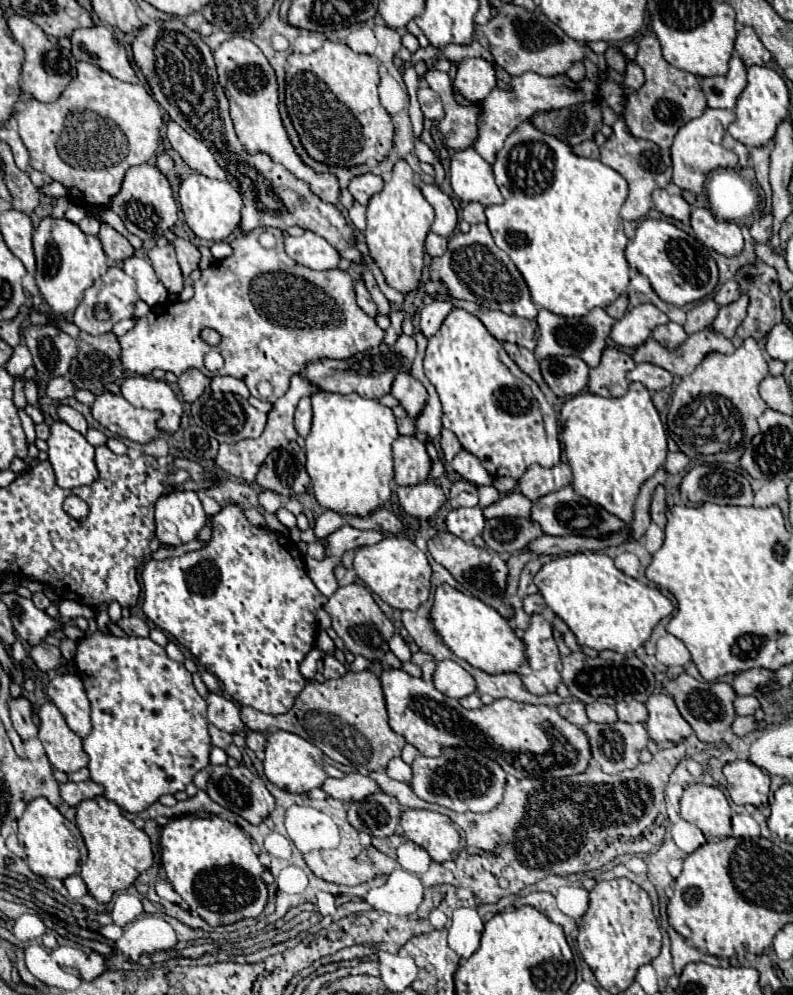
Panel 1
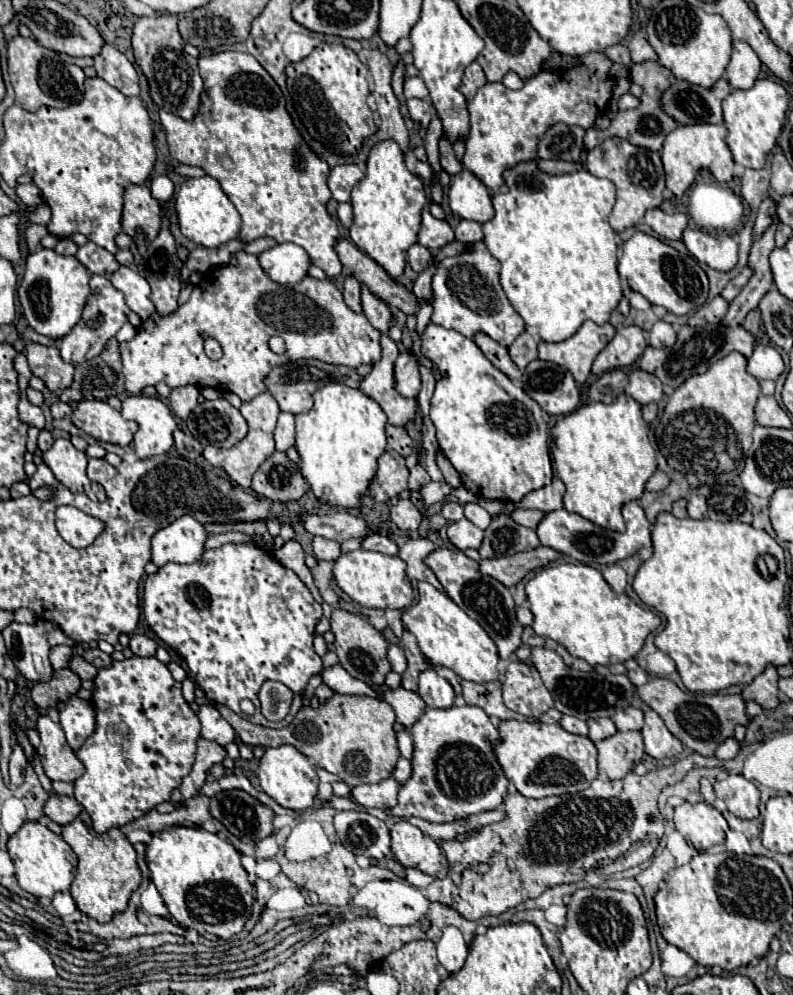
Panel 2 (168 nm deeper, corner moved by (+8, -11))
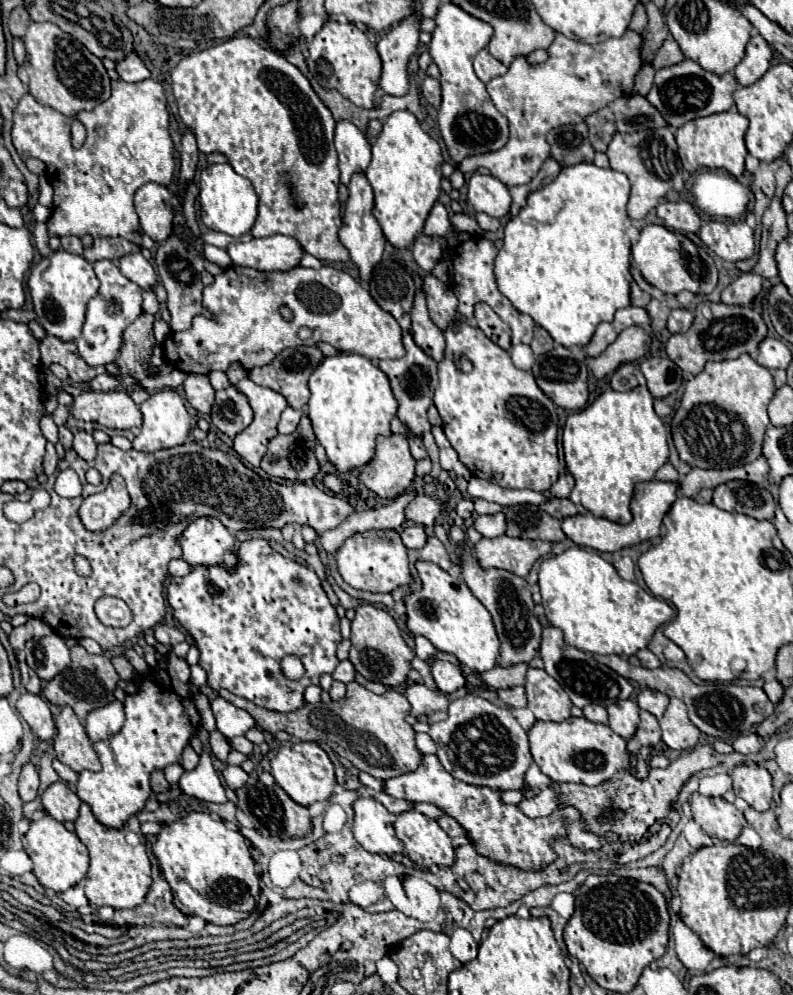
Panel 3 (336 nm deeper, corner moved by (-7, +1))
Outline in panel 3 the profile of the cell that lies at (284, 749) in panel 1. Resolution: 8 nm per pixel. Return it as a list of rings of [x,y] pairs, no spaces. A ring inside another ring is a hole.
[[[296,742],[296,744],[282,746],[272,760],[270,772],[276,778],[278,786],[300,806],[310,806],[314,802],[328,800],[336,786],[334,766],[328,754],[316,742]]]

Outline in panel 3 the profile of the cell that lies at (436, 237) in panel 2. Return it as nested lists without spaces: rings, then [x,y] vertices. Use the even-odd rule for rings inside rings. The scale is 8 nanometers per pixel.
[[[436,202],[432,206],[432,210],[430,210],[430,214],[428,214],[426,222],[424,222],[424,230],[422,232],[426,236],[440,236],[440,238],[452,234],[452,224],[448,220],[448,212],[440,202]]]

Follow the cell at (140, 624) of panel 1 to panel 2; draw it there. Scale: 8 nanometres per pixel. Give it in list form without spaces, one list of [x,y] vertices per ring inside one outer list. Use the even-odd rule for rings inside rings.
[[[133,634],[131,642],[129,642],[129,648],[137,656],[153,656],[157,644],[155,644],[155,640],[151,640],[151,638],[143,636],[143,634]]]

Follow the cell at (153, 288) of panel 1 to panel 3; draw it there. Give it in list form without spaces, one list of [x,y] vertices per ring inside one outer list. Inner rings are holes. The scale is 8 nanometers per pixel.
[[[128,254],[120,258],[120,272],[132,282],[136,282],[140,288],[156,286],[156,272],[142,254]]]

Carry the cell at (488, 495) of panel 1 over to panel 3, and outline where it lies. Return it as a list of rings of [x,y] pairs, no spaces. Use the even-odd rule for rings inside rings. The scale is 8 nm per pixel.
[[[474,500],[476,504],[476,512],[478,514],[496,514],[502,510],[500,504],[494,504],[494,502],[486,502],[486,500]]]

